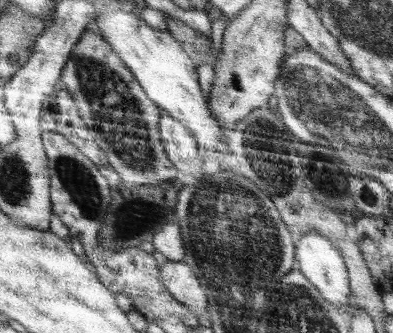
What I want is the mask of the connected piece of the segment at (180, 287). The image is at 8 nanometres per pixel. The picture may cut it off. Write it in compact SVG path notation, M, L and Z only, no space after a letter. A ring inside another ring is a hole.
M168 260L160 265L160 272L160 279L178 301L181 301L187 308L193 312L197 312L197 314L207 311L207 296L205 296L205 291L199 286L197 275L193 273L185 261Z

